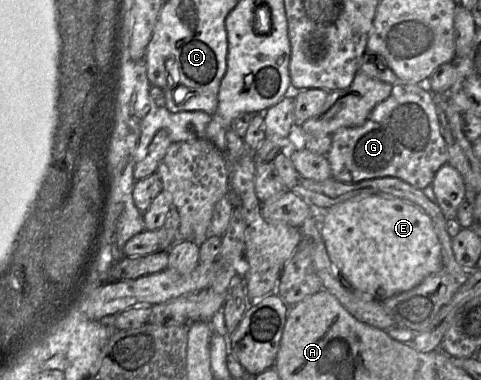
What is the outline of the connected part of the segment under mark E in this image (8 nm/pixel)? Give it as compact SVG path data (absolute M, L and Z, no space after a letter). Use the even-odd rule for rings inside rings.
M392 195L352 197L324 210L319 225L330 261L344 283L377 301L413 289L441 268L441 244L430 216Z

